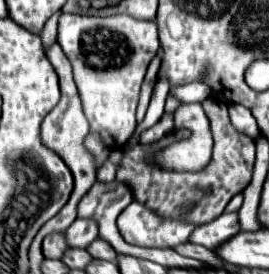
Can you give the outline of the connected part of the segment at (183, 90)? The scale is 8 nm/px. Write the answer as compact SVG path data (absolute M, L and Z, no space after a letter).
M190 83L183 86L171 87L170 93L179 98L181 103L202 103L209 95L209 88L203 83Z

